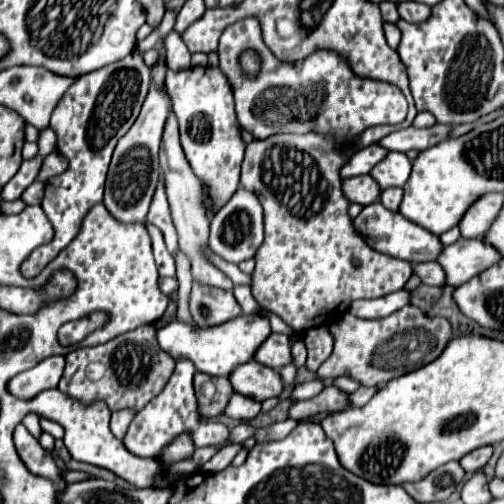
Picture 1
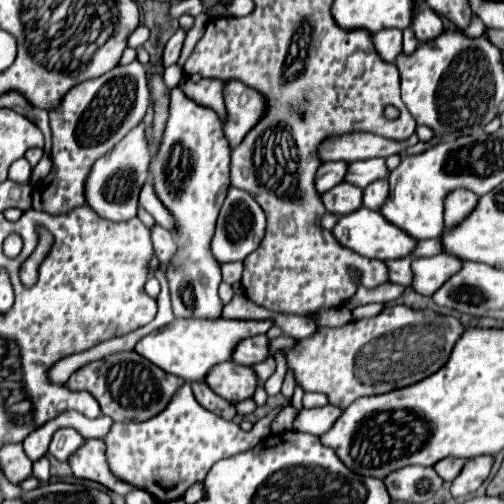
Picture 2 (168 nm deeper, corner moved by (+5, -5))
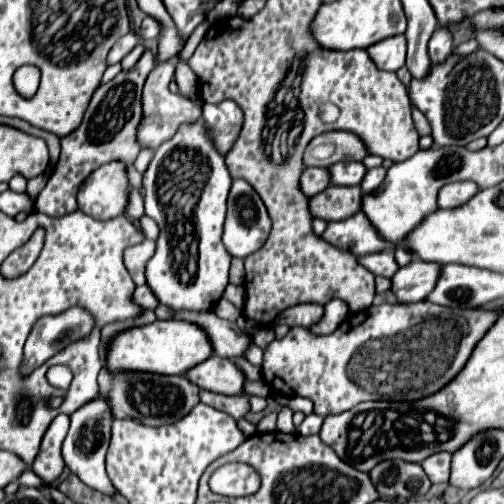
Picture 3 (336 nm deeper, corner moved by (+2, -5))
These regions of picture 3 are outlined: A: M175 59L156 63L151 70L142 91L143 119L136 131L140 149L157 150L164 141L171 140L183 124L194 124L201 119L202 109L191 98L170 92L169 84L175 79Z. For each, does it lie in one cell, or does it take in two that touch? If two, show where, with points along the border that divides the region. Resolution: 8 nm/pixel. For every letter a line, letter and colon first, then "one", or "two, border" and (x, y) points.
A: one

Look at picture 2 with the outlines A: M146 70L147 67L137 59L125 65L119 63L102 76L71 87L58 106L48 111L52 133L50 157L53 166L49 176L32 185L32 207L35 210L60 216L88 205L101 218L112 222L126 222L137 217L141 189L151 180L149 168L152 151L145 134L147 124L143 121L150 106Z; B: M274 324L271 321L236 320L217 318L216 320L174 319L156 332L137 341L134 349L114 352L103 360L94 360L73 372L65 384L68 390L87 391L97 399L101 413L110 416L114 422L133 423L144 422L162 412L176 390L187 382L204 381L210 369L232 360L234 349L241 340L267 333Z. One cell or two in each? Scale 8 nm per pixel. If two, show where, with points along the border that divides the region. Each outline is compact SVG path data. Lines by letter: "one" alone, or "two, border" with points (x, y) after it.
A: two, border (142, 121), (92, 165), (84, 184), (86, 204)
B: two, border (134, 349), (168, 373), (172, 373), (185, 380)

